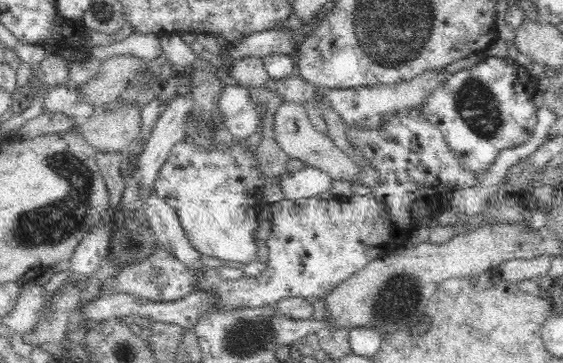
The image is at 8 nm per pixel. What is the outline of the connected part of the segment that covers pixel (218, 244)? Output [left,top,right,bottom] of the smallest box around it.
[154,140,265,264]

